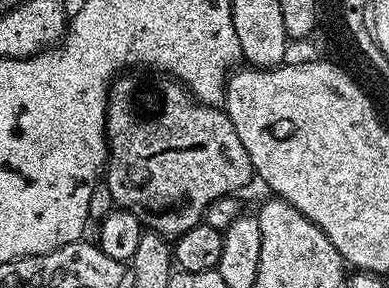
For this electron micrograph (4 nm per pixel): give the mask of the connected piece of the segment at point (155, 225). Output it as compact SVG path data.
M127 71L115 78L111 83L111 92L107 95L107 163L105 166L105 185L107 181L107 193L112 197L114 204L120 209L137 215L137 219L150 232L162 233L168 239L178 239L183 233L189 232L191 228L204 220L204 213L208 207L217 199L230 197L238 194L238 189L246 187L253 181L253 170L249 151L245 151L245 143L241 143L237 135L237 127L229 119L229 115L214 105L202 105L199 101L192 99L187 86L175 80L174 77L166 75L151 75L147 77L139 71Z

